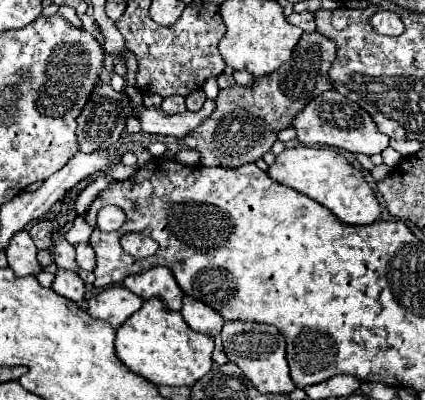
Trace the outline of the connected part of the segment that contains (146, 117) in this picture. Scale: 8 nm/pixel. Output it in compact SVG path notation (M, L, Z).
M211 99L205 101L205 105L199 111L185 111L177 115L165 113L161 107L145 109L141 107L141 129L145 133L159 133L159 135L171 135L171 137L187 137L191 131L195 131L197 125L203 123L203 119L209 117L209 113L215 111L215 103Z

